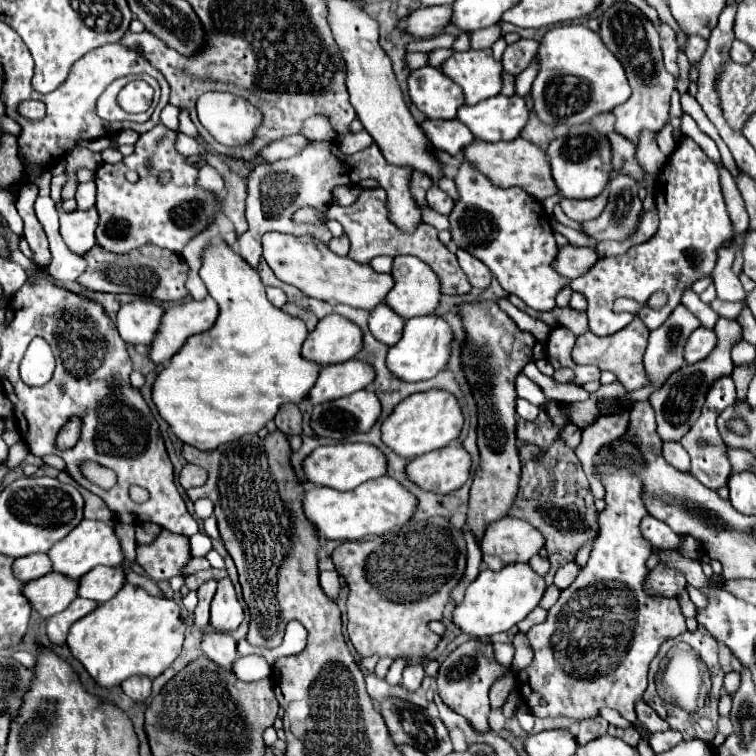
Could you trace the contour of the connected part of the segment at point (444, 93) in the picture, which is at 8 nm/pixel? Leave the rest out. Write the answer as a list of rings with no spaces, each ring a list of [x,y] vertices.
[[[428,65],[410,73],[408,93],[412,103],[430,119],[456,119],[458,107],[464,105],[460,87]]]

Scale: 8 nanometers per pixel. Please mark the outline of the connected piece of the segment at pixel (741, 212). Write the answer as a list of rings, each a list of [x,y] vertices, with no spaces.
[[[720,167],[720,181],[722,181],[722,193],[724,193],[726,209],[732,221],[734,237],[737,237],[748,230],[749,215],[741,193],[726,167]]]

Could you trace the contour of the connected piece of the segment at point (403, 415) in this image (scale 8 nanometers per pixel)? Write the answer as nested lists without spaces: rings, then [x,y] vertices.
[[[432,389],[424,393],[410,395],[392,411],[392,415],[382,423],[382,441],[398,455],[414,459],[428,451],[436,451],[450,441],[458,439],[464,425],[464,415],[458,399],[444,389]]]

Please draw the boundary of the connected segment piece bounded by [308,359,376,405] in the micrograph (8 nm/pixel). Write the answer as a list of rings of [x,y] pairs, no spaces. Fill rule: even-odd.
[[[360,359],[326,365],[326,367],[322,367],[316,387],[312,389],[308,401],[312,405],[318,405],[324,401],[334,401],[348,393],[366,389],[368,385],[372,385],[374,375],[376,375],[376,371],[372,371],[372,365],[364,363]]]

